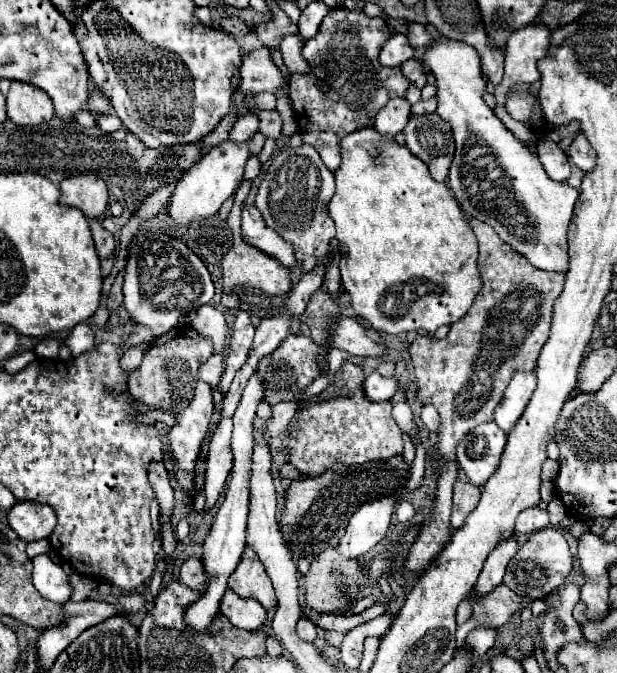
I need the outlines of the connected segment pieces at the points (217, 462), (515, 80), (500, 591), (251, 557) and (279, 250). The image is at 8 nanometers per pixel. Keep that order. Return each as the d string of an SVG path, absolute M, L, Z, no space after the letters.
M224 418L218 422L218 428L212 434L210 448L208 448L208 470L206 470L206 484L204 484L204 494L206 494L206 506L204 510L212 510L214 504L218 502L222 490L226 488L226 480L232 472L232 420Z
M536 24L524 26L510 34L506 42L504 78L494 86L496 102L504 104L504 96L514 84L534 84L540 80L536 62L544 58L544 52L548 52L550 34L550 28L536 28Z
M504 584L500 588L496 588L492 594L488 594L488 598L476 600L474 596L472 604L474 604L474 614L472 618L465 623L457 625L456 629L456 650L461 648L464 640L472 628L486 624L486 626L494 626L494 628L502 628L504 622L520 610L520 604L526 600L526 596L512 592L510 588L506 588Z
M252 548L244 550L244 556L238 564L238 568L228 578L228 588L244 598L256 598L260 604L270 610L278 604L272 582L268 574L264 572L264 566L260 560L256 560L256 554L252 554Z
M254 206L242 208L242 240L266 252L268 256L280 260L286 268L298 266L294 256L294 246L286 242L280 234L276 234L272 228L268 228L262 214Z

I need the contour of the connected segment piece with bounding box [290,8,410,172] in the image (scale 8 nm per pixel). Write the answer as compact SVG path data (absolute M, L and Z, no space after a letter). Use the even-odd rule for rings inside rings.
M334 8L322 20L320 32L304 46L304 58L308 58L314 68L312 74L292 74L290 78L290 98L302 140L318 150L332 172L340 166L340 140L354 130L372 126L376 112L390 98L404 96L410 86L400 68L384 68L378 62L378 54L388 38L390 28L382 18L368 18L364 12ZM316 80L326 80L326 94L316 86Z

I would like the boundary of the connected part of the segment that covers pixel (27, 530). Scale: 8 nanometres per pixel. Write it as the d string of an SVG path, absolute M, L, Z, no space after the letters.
M16 502L8 512L8 522L24 542L36 542L48 538L58 520L48 504Z

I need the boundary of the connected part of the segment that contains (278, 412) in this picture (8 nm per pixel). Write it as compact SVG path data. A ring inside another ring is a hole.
M286 400L286 402L280 402L280 404L272 406L272 410L274 410L274 416L272 416L270 422L266 422L266 434L270 438L276 438L288 428L290 420L294 418L294 414L298 410L298 404Z

